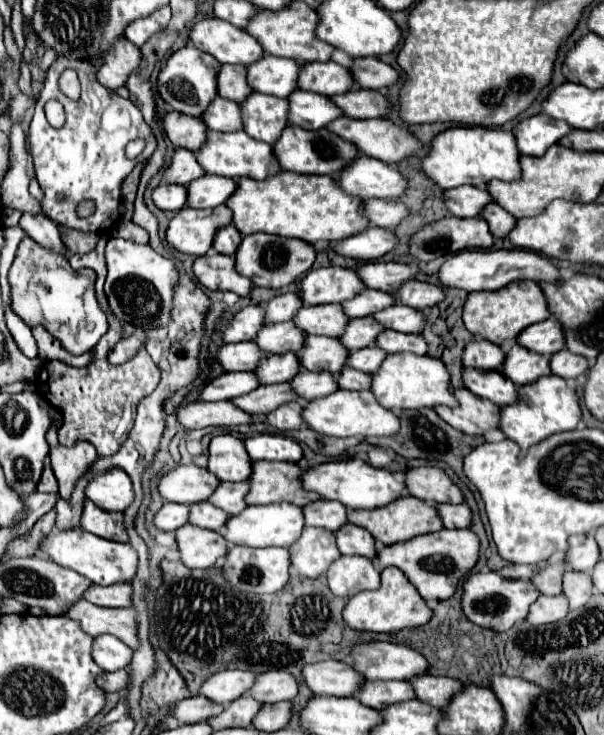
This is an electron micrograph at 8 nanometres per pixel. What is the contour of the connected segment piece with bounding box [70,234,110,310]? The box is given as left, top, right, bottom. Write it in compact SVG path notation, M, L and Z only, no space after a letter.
M100 234L100 240L96 244L94 250L86 252L86 254L74 254L70 256L70 266L72 268L92 268L96 270L98 278L96 278L96 294L98 294L98 300L102 304L104 310L110 310L108 308L108 302L106 302L106 296L104 296L104 290L102 290L102 284L104 284L104 278L106 278L106 262L104 262L104 246L106 246L106 240L108 240L108 234Z

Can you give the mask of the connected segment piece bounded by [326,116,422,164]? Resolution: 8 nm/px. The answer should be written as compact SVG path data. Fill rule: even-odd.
M340 116L332 120L326 128L358 146L360 154L372 156L386 164L398 164L402 158L422 148L422 144L410 132L380 118L352 120Z

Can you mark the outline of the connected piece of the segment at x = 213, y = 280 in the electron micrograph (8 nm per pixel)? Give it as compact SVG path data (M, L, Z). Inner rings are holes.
M214 254L200 256L194 260L194 276L208 290L230 290L238 296L248 296L250 280L234 270L234 256Z

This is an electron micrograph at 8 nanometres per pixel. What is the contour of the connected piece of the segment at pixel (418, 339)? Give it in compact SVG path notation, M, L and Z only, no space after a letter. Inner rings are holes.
M384 330L376 338L376 346L386 350L388 354L396 352L414 352L414 354L426 354L428 346L420 334L404 334L396 330Z

